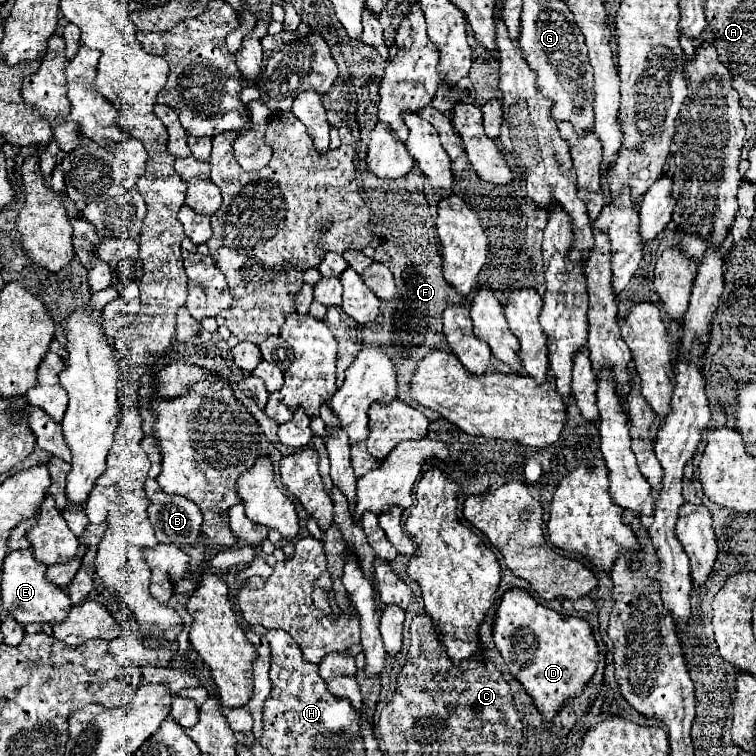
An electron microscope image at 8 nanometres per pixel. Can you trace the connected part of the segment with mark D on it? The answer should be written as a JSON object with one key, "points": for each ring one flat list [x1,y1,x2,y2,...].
{"points":[[521,587,501,595,493,619,493,641,511,675,533,697,547,725,565,701,587,685,597,669,597,643,589,623,579,617,567,619,565,615,539,605]]}

